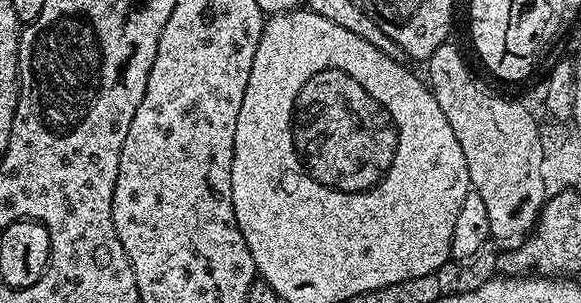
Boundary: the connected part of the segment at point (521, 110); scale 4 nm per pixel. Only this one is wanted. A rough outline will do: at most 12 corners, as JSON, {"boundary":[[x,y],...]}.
{"boundary":[[453,41],[425,59],[491,239],[538,225],[544,134]]}

